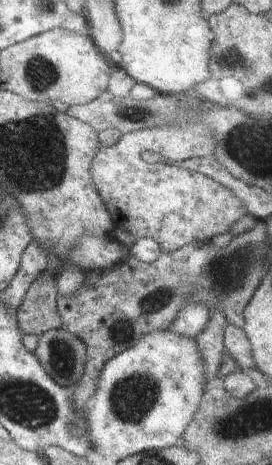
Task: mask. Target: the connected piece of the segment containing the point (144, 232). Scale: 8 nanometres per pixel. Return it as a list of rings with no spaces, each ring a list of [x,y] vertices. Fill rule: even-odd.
[[[200,119],[183,123],[174,121],[164,126],[124,133],[114,146],[101,146],[92,159],[90,176],[116,229],[127,230],[128,234],[132,234],[132,238],[155,239],[162,252],[171,253],[191,242],[208,242],[218,235],[228,233],[228,228],[247,214],[243,200],[233,195],[228,187],[222,186],[204,173],[191,171],[178,165],[194,157],[207,157],[214,154],[213,128],[209,127],[206,121]],[[144,152],[160,154],[166,162],[148,163],[142,158]]]

